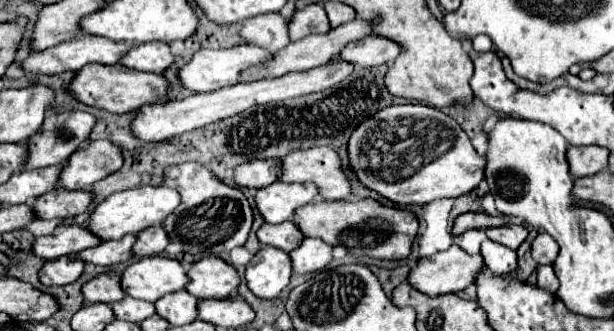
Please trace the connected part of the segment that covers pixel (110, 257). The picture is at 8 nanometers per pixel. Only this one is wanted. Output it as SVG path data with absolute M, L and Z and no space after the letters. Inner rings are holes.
M124 236L122 240L112 240L112 242L100 242L94 248L86 248L80 252L80 258L90 262L90 264L100 264L100 266L112 266L120 262L128 262L132 254L136 236Z

